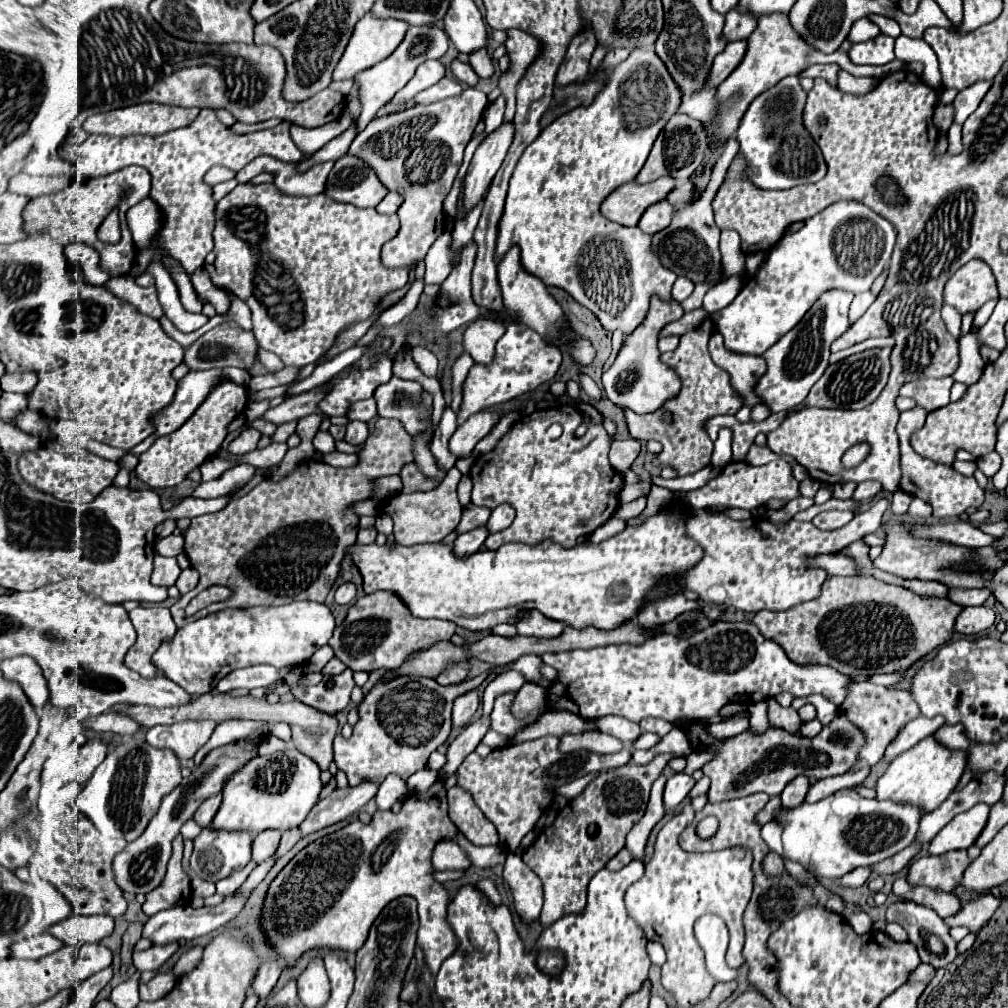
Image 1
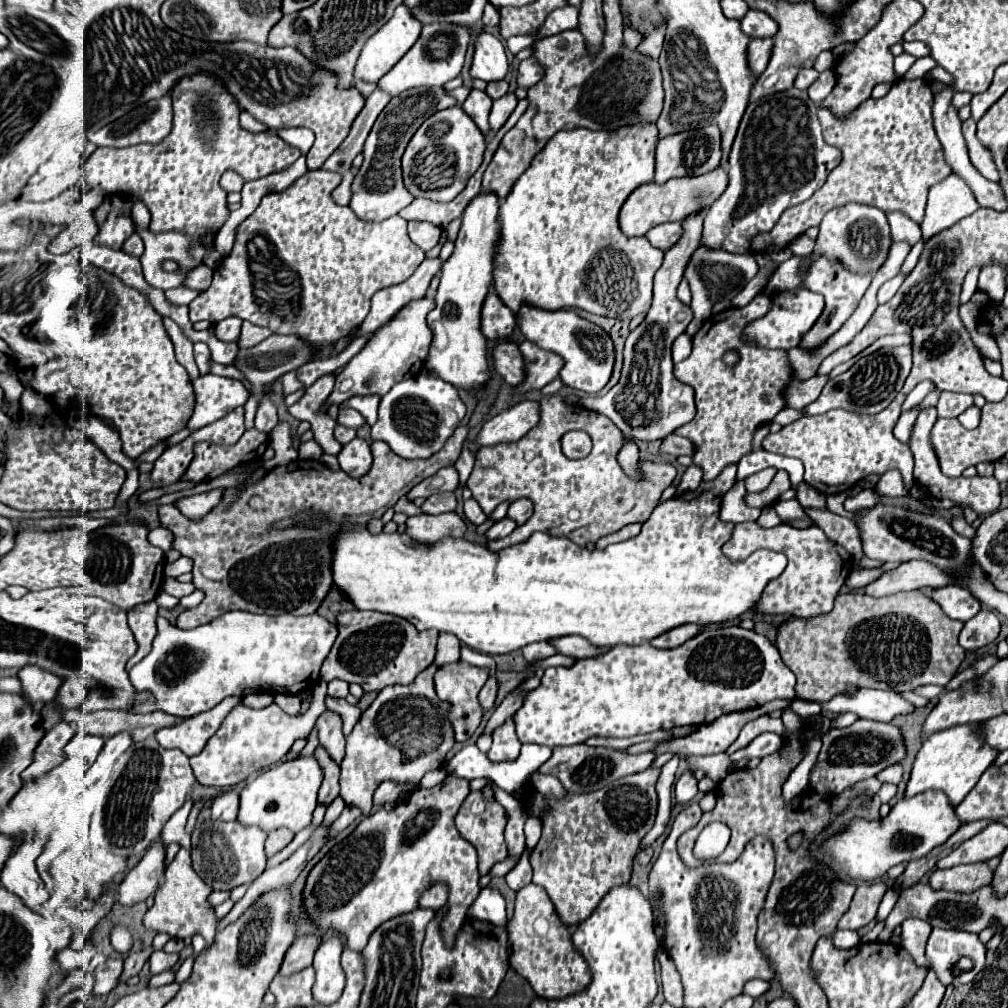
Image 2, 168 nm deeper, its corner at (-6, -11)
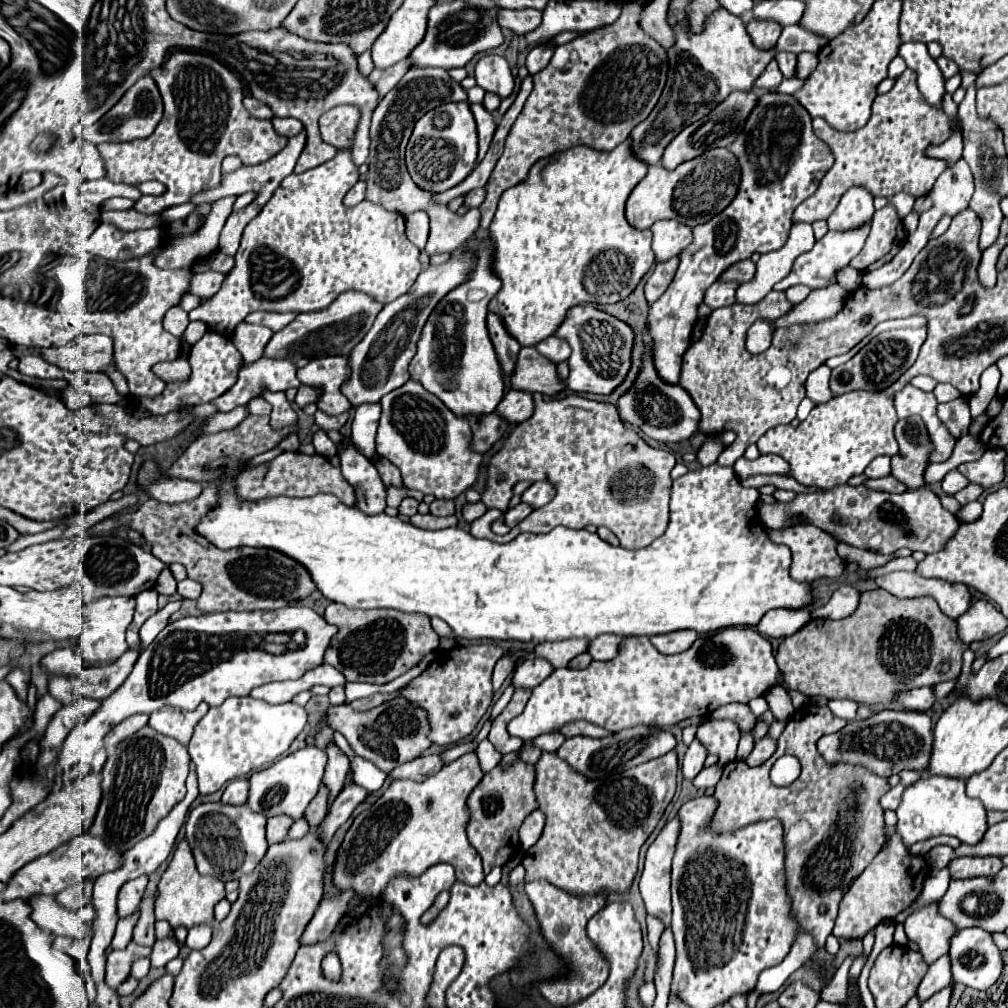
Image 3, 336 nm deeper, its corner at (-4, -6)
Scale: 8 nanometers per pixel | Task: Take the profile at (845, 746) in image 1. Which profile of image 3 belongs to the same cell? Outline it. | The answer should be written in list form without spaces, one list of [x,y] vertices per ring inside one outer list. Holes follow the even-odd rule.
[[[883,710],[867,720],[853,720],[841,732],[829,734],[829,762],[851,762],[869,768],[871,772],[889,778],[901,770],[923,772],[931,760],[933,724],[925,712]]]

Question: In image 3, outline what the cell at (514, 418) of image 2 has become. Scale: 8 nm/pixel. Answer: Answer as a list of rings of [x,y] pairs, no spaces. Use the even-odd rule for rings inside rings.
[[[509,390],[497,408],[499,416],[503,414],[503,418],[511,424],[519,424],[519,422],[531,418],[533,410],[535,410],[533,394],[523,392],[523,390]]]

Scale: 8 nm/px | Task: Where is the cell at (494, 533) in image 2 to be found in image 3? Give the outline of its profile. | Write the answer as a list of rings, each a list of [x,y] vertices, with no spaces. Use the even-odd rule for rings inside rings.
[[[519,502],[517,506],[513,506],[513,508],[507,510],[507,514],[505,514],[505,524],[507,524],[509,528],[513,528],[513,526],[517,526],[521,520],[525,520],[531,512],[533,512],[533,506],[529,506],[527,502]]]

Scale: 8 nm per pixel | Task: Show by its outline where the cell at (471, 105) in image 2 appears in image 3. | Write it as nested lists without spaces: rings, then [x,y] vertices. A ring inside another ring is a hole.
[[[471,104],[471,112],[477,120],[477,134],[479,134],[479,156],[477,156],[477,162],[483,160],[489,144],[491,144],[491,138],[493,138],[493,132],[497,128],[495,124],[495,118],[493,114],[489,114],[483,104]]]

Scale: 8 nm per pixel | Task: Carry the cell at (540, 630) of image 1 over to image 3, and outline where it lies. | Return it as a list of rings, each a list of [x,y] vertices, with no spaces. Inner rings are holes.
[[[603,634],[595,640],[591,640],[587,652],[593,656],[593,660],[611,660],[619,652],[621,640],[623,640],[623,636],[619,636],[619,634]]]

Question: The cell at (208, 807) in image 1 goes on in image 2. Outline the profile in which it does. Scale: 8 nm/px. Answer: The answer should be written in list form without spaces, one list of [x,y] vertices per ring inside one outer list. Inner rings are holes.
[[[225,793],[215,799],[211,807],[211,819],[223,819],[223,821],[235,821],[239,809],[239,793]]]

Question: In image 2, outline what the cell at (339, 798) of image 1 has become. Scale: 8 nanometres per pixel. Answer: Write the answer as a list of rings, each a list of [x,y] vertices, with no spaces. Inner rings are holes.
[[[383,781],[373,795],[373,805],[385,805],[387,801],[395,803],[403,789],[417,789],[417,785],[399,785],[393,781]]]

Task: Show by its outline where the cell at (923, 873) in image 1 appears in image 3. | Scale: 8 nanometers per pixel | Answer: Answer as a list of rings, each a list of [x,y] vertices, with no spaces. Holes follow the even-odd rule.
[[[965,856],[965,858],[953,858],[949,862],[949,870],[951,870],[951,878],[975,878],[975,876],[993,876],[1003,868],[1001,858],[973,858],[973,856]]]

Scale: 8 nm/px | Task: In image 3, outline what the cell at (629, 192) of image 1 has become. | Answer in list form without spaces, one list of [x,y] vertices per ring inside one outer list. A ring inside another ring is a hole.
[[[713,148],[699,158],[687,160],[675,170],[665,170],[661,164],[649,166],[647,176],[635,186],[627,200],[627,220],[631,226],[645,230],[657,220],[677,220],[687,226],[709,222],[715,214],[721,214],[735,198],[739,190],[739,162],[727,148]]]

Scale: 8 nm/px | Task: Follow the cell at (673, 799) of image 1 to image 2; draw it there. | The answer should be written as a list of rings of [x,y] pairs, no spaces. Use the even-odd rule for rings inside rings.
[[[685,771],[681,779],[675,783],[675,801],[679,805],[687,805],[695,799],[697,795],[697,779],[693,777],[693,771]]]

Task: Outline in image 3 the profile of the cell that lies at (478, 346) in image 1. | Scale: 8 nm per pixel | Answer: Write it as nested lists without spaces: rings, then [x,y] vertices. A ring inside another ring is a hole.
[[[521,348],[511,384],[517,390],[539,392],[545,396],[557,396],[567,388],[567,384],[557,376],[557,366],[535,348]]]

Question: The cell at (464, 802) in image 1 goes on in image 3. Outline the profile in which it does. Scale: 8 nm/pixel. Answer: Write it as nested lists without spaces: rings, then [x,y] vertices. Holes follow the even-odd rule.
[[[515,760],[507,770],[495,766],[491,772],[483,776],[479,786],[469,796],[471,822],[467,826],[467,836],[471,846],[479,852],[483,860],[483,870],[489,872],[493,866],[505,866],[511,856],[519,850],[519,826],[523,820],[537,810],[537,798],[533,792],[535,784],[535,766],[527,766],[527,762]]]

